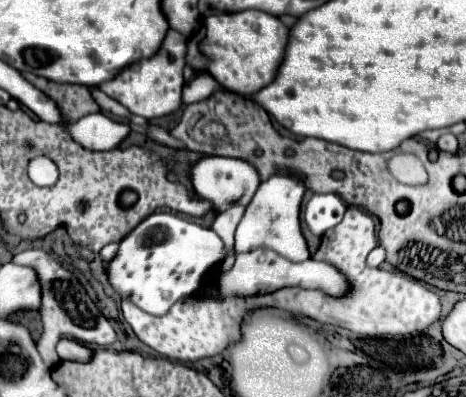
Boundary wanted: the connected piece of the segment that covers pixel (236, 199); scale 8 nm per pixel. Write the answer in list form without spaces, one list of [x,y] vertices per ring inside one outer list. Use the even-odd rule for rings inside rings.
[[[206,156],[206,158],[200,158],[192,166],[192,186],[194,186],[194,192],[200,198],[208,200],[216,212],[224,212],[224,210],[228,210],[230,206],[236,206],[236,204],[248,206],[256,188],[260,186],[260,178],[258,178],[256,168],[248,162],[244,162],[244,160]]]

